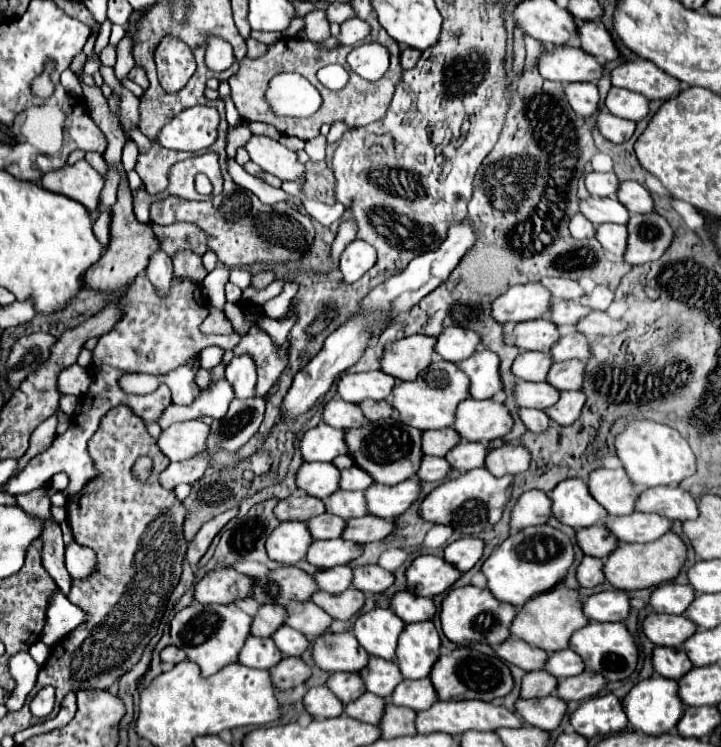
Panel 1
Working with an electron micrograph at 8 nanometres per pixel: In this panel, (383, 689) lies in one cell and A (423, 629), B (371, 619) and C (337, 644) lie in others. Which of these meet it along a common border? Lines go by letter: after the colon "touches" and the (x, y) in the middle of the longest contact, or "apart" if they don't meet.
A: touches (399, 669)
B: touches (382, 658)
C: touches (365, 665)

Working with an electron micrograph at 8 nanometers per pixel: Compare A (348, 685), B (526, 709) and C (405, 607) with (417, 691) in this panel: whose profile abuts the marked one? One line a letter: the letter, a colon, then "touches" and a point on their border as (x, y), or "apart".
A: apart
B: apart
C: apart

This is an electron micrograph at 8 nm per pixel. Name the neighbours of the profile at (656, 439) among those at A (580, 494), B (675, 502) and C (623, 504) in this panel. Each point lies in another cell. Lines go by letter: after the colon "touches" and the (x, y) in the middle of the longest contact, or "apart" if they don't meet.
A: apart
B: touches (660, 485)
C: touches (631, 481)

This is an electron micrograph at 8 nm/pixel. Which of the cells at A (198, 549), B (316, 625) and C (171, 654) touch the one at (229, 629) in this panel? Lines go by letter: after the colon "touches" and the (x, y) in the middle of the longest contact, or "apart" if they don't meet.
A: apart
B: apart
C: touches (180, 649)

